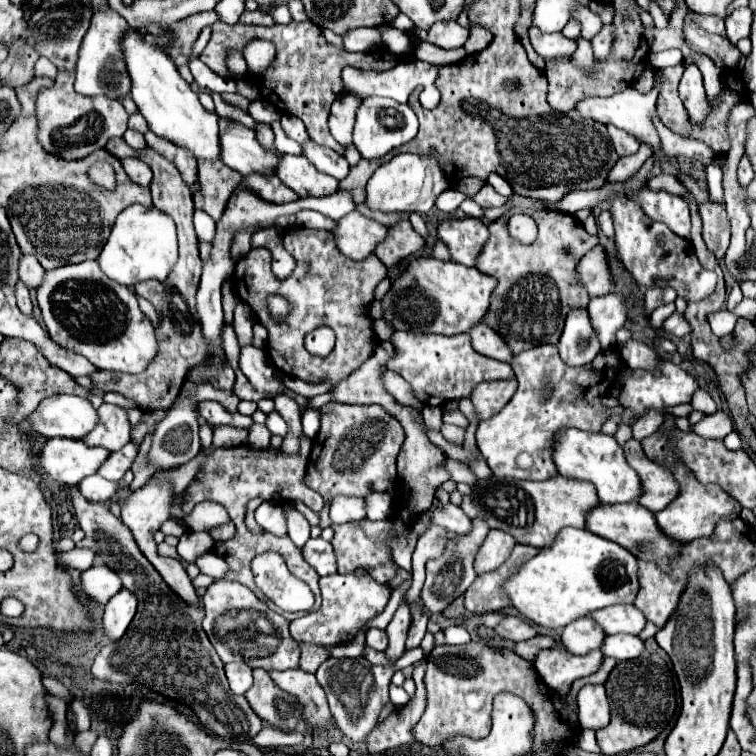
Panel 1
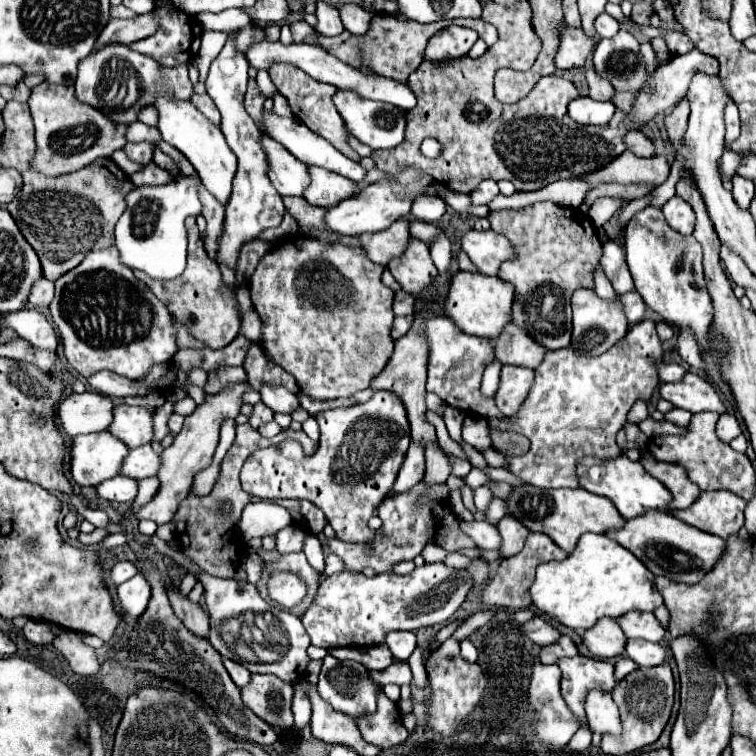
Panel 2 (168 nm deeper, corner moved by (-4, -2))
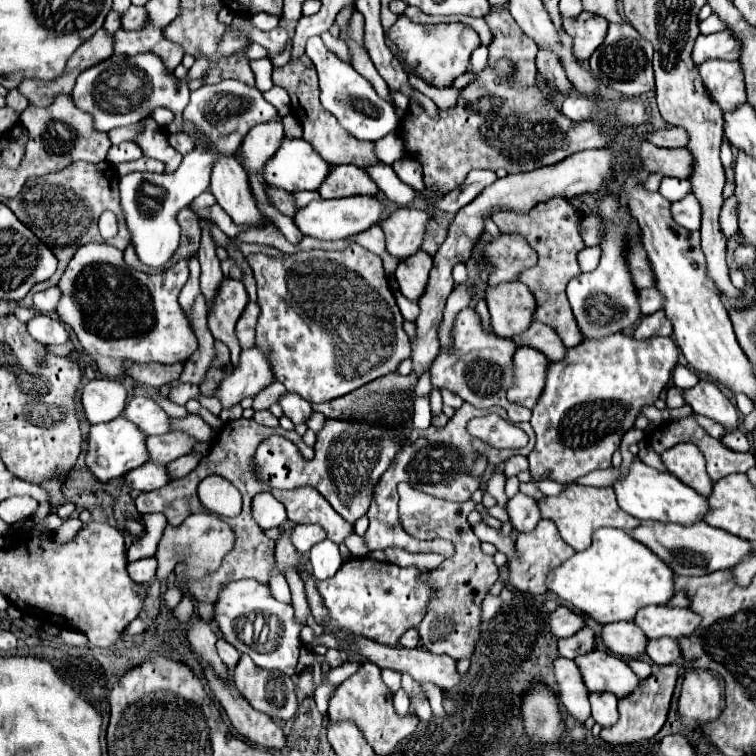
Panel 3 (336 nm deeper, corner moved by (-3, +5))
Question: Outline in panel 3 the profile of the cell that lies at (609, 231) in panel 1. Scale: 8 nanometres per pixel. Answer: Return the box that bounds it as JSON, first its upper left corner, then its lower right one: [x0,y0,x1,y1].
[659,177,691,201]

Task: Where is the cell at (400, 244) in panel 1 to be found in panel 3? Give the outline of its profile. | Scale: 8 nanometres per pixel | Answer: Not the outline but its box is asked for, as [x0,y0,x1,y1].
[395,249,433,301]

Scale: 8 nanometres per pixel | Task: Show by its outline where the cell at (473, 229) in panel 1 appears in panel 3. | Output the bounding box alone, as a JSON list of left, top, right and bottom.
[483,233,537,285]

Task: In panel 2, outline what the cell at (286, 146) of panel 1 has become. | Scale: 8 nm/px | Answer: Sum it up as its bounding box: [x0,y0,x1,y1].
[272,92,292,116]

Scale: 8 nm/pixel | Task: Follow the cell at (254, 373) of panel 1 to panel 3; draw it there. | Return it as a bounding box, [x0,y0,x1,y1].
[277,393,313,423]

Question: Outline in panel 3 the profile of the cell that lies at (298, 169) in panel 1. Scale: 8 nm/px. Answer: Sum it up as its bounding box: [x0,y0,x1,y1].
[317,165,377,199]

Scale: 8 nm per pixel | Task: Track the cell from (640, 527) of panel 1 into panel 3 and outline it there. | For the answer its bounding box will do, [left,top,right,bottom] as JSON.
[631,521,753,575]

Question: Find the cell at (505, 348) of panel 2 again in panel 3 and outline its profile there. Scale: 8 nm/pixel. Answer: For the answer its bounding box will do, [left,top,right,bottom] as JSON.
[513,321,565,361]

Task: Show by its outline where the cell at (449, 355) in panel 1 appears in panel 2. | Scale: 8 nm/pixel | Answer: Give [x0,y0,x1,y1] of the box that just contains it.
[424,316,504,418]

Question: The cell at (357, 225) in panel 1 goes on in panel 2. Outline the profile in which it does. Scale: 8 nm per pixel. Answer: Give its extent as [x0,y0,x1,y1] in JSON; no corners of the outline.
[358,220,410,266]

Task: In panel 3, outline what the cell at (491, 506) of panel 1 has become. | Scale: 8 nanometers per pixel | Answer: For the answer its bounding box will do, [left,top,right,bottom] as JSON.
[537,485,641,551]

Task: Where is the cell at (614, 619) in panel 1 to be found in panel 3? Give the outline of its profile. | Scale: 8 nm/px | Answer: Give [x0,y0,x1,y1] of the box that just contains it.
[633,605,699,639]

